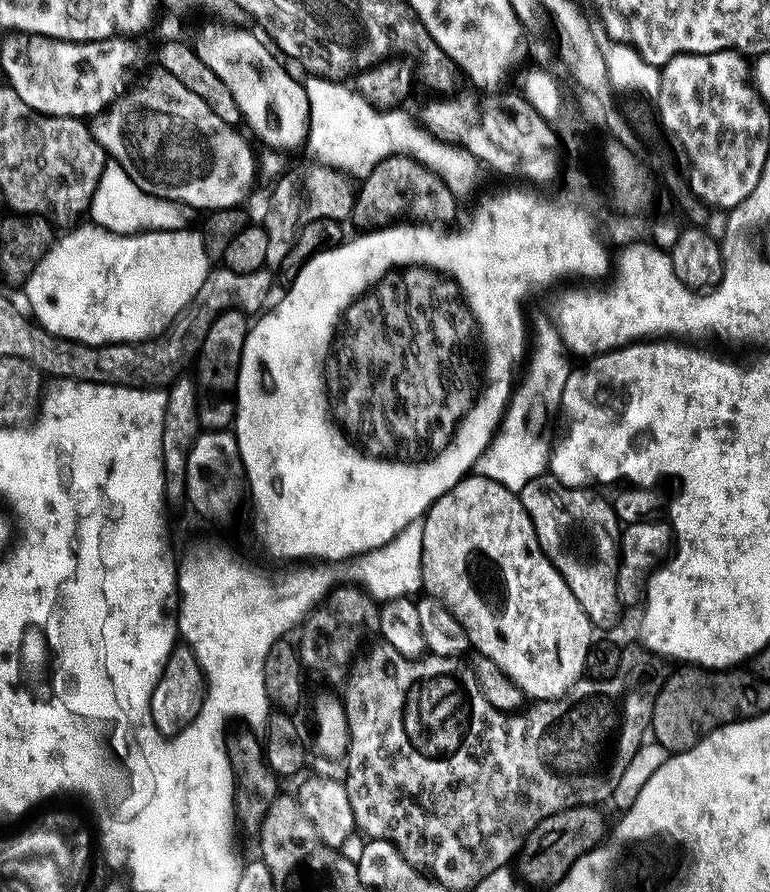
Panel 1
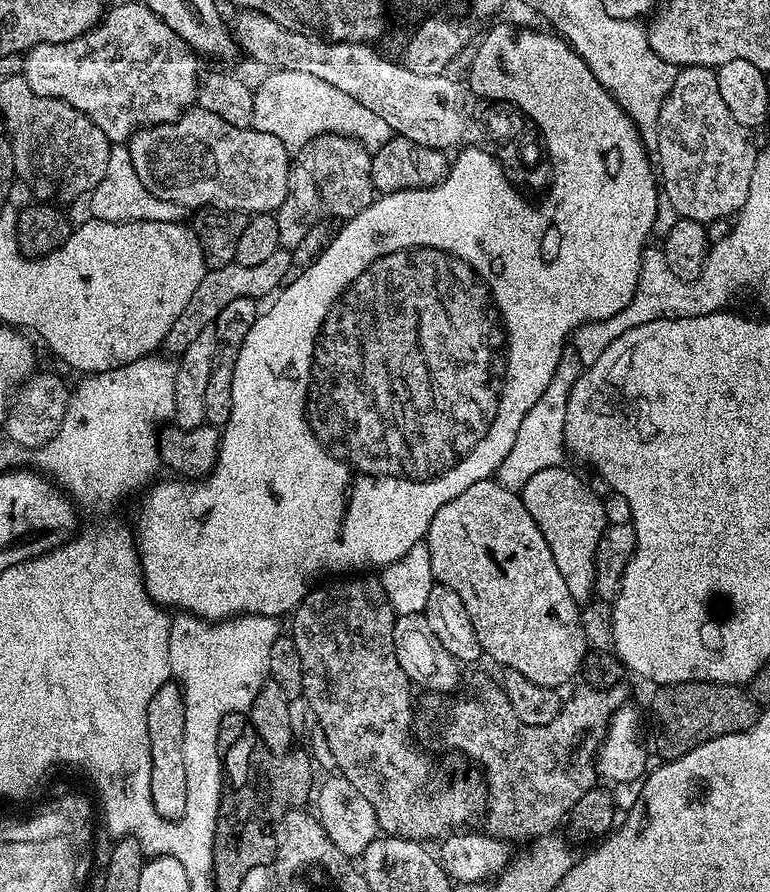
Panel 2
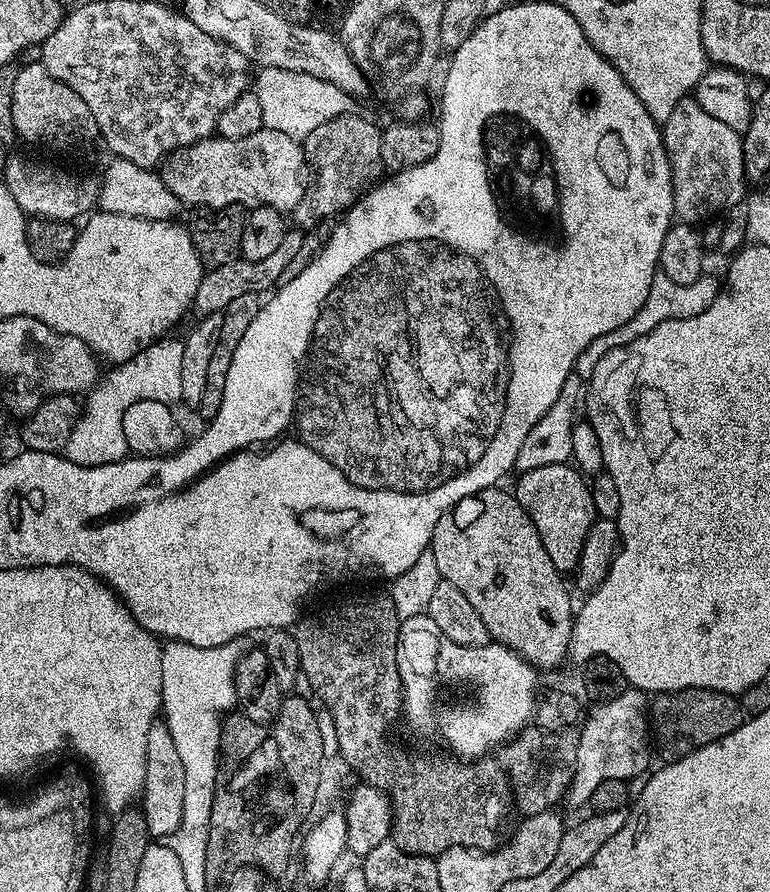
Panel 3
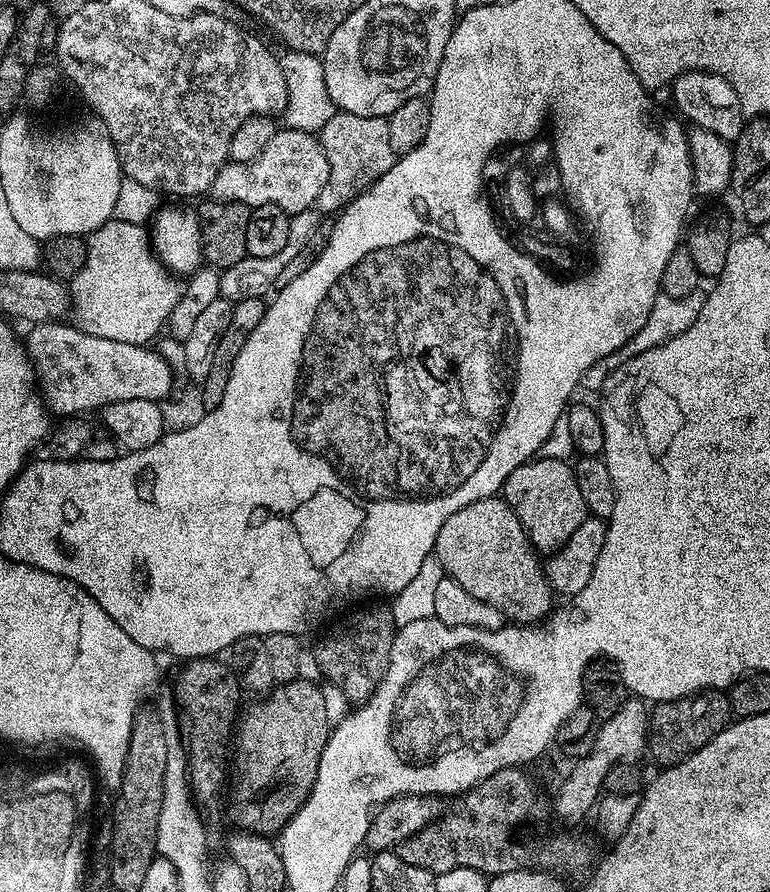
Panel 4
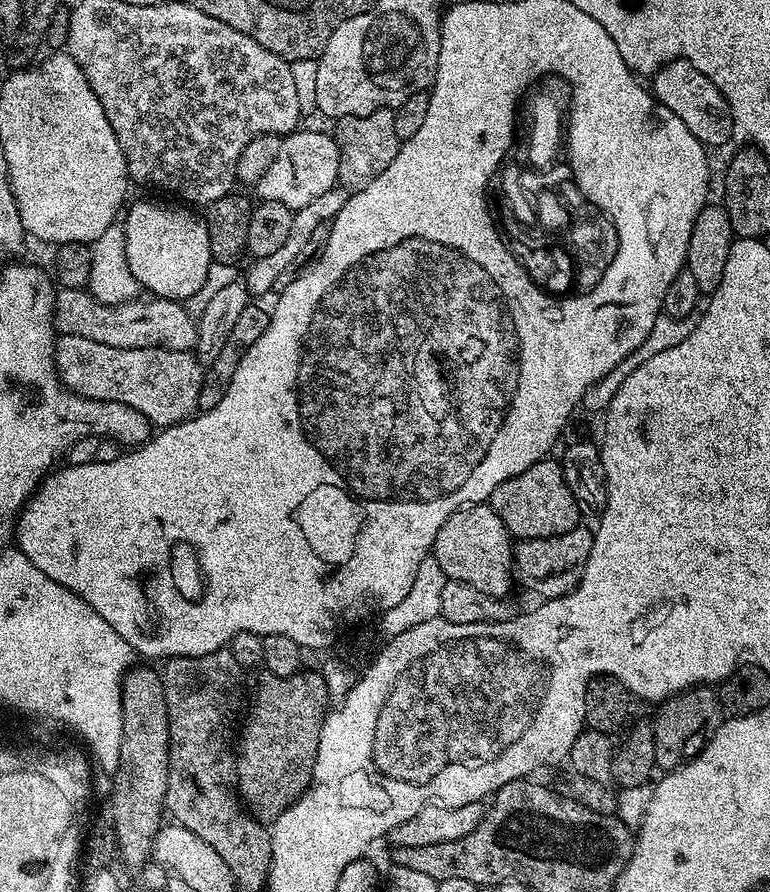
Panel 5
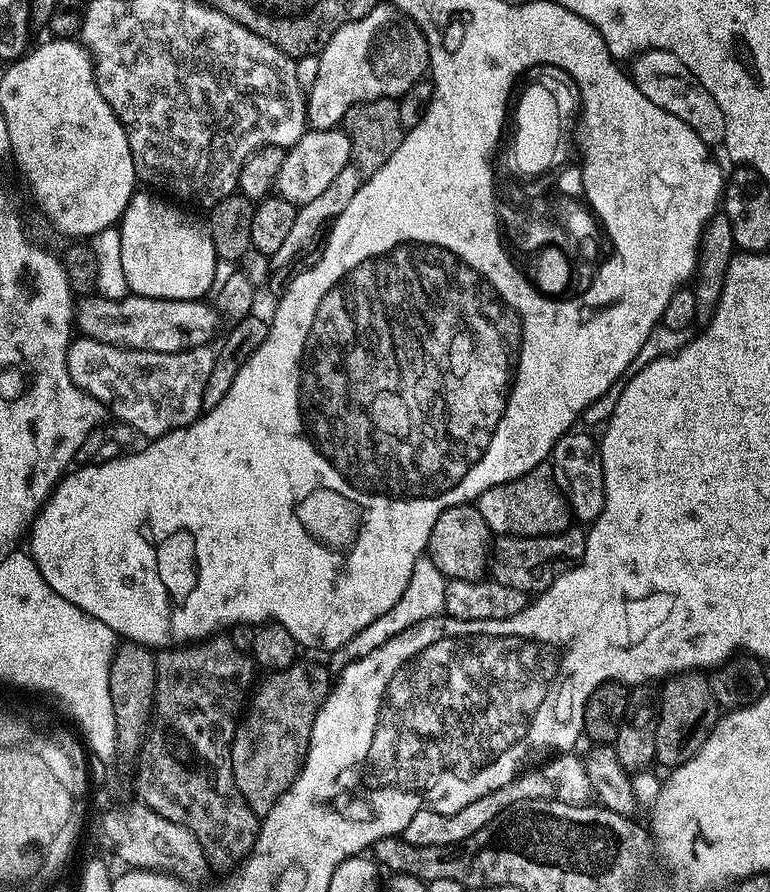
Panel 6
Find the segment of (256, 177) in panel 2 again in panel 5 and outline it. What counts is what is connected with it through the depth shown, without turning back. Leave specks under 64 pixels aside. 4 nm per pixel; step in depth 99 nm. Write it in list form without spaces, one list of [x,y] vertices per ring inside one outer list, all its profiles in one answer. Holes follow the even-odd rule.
[[[297,130],[281,139],[278,156],[270,162],[270,168],[254,186],[254,192],[260,195],[261,201],[282,202],[282,206],[293,210],[301,208],[306,202],[314,202],[318,194],[337,187],[339,161],[340,147],[329,133],[327,136],[324,132]]]

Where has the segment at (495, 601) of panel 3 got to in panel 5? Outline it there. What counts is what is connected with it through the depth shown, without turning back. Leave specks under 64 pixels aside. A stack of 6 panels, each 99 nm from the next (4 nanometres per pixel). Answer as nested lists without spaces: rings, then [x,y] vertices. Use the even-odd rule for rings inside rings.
[[[487,503],[474,504],[452,512],[432,543],[430,555],[442,566],[449,580],[466,582],[482,594],[507,597],[514,584],[514,537]]]

